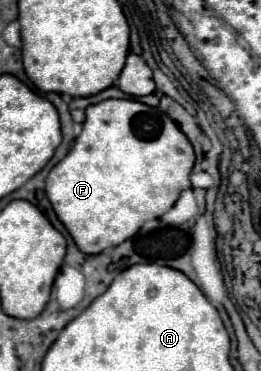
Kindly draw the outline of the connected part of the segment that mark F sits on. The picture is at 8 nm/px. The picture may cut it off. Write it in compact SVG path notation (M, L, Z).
M105 99L105 101L101 101L101 103L97 103L97 105L89 105L89 107L85 109L83 131L81 131L81 135L75 139L75 145L73 145L73 149L65 155L65 159L59 161L59 163L51 169L51 173L49 173L49 177L47 177L47 189L45 189L45 193L47 193L49 201L51 201L51 205L53 205L55 213L57 213L57 217L61 219L61 223L67 227L67 231L69 231L71 237L73 237L73 241L77 243L77 247L79 247L83 253L95 255L95 253L101 253L101 251L107 249L107 247L119 245L119 243L123 243L125 239L133 237L133 235L141 229L141 225L143 225L147 219L157 219L157 217L161 217L165 211L169 211L169 209L173 207L173 203L177 201L179 193L181 193L183 189L189 189L189 187L191 187L191 183L189 183L189 173L191 173L191 169L193 169L193 163L195 163L195 151L193 151L189 139L183 135L183 131L177 127L177 123L175 123L167 113L163 113L163 111L157 109L157 107L149 107L149 105L145 105L145 103L137 101L137 99Z

